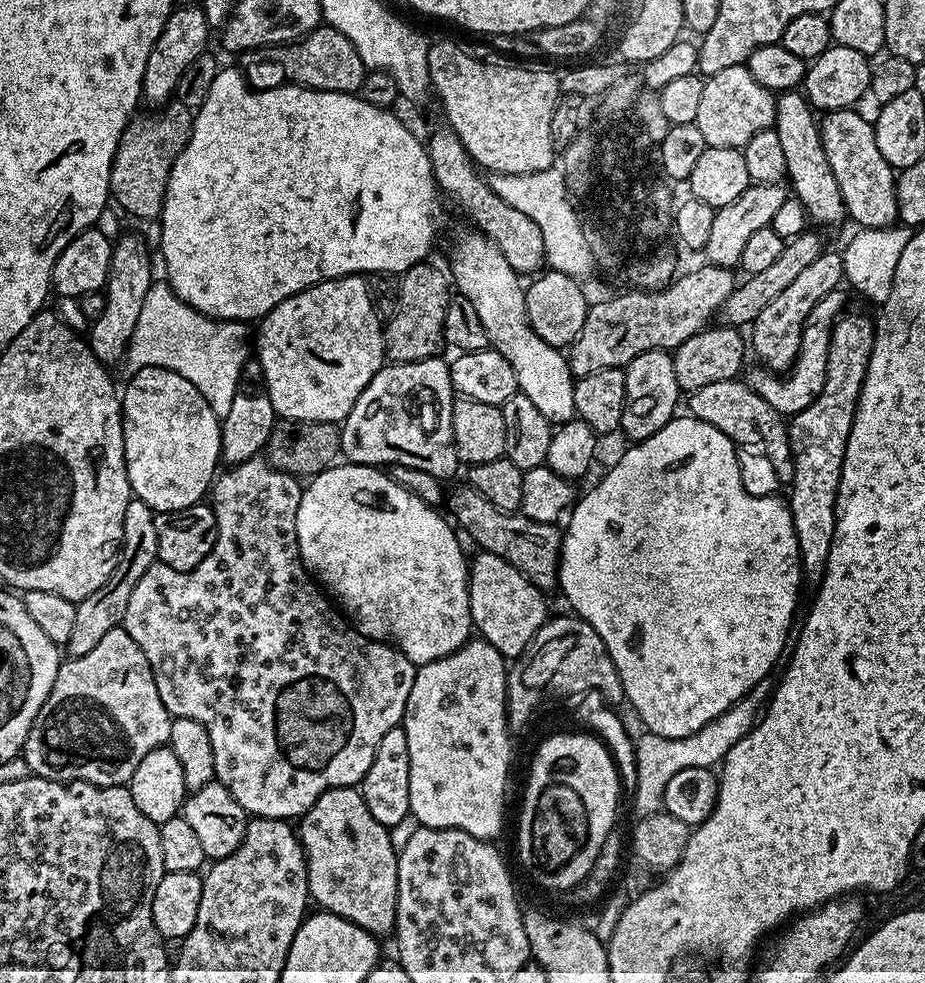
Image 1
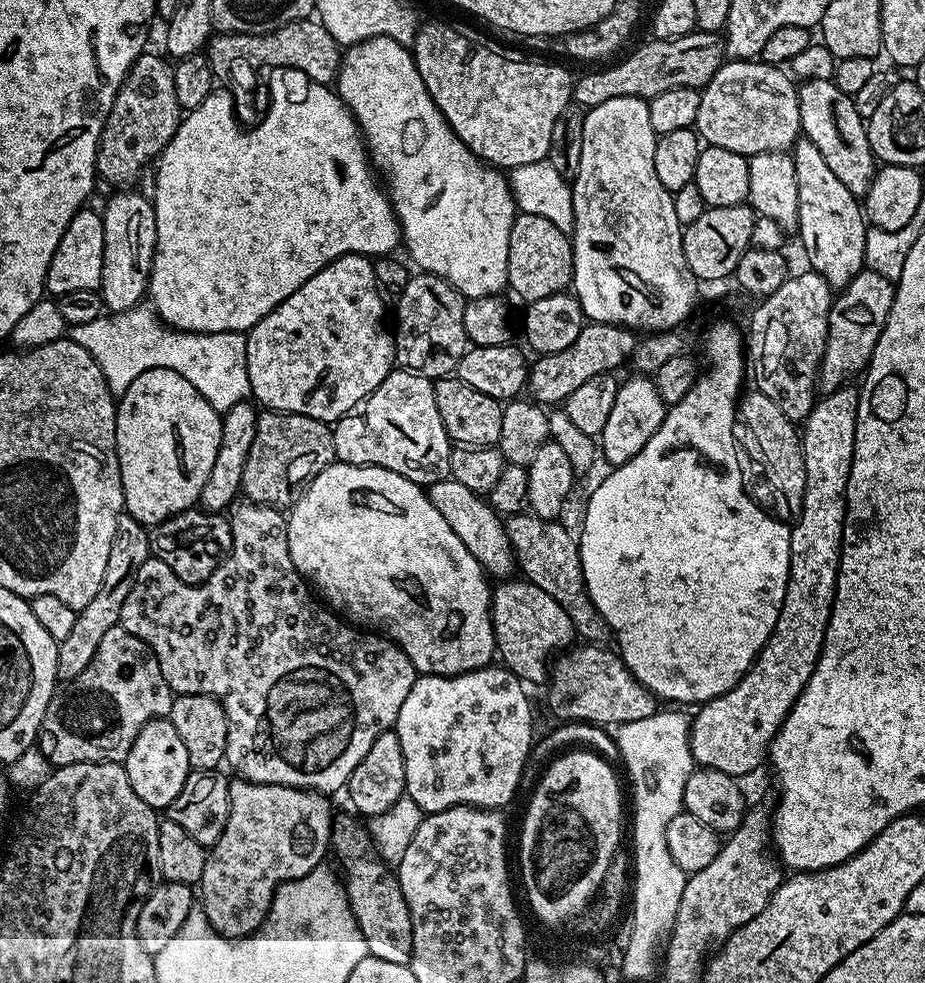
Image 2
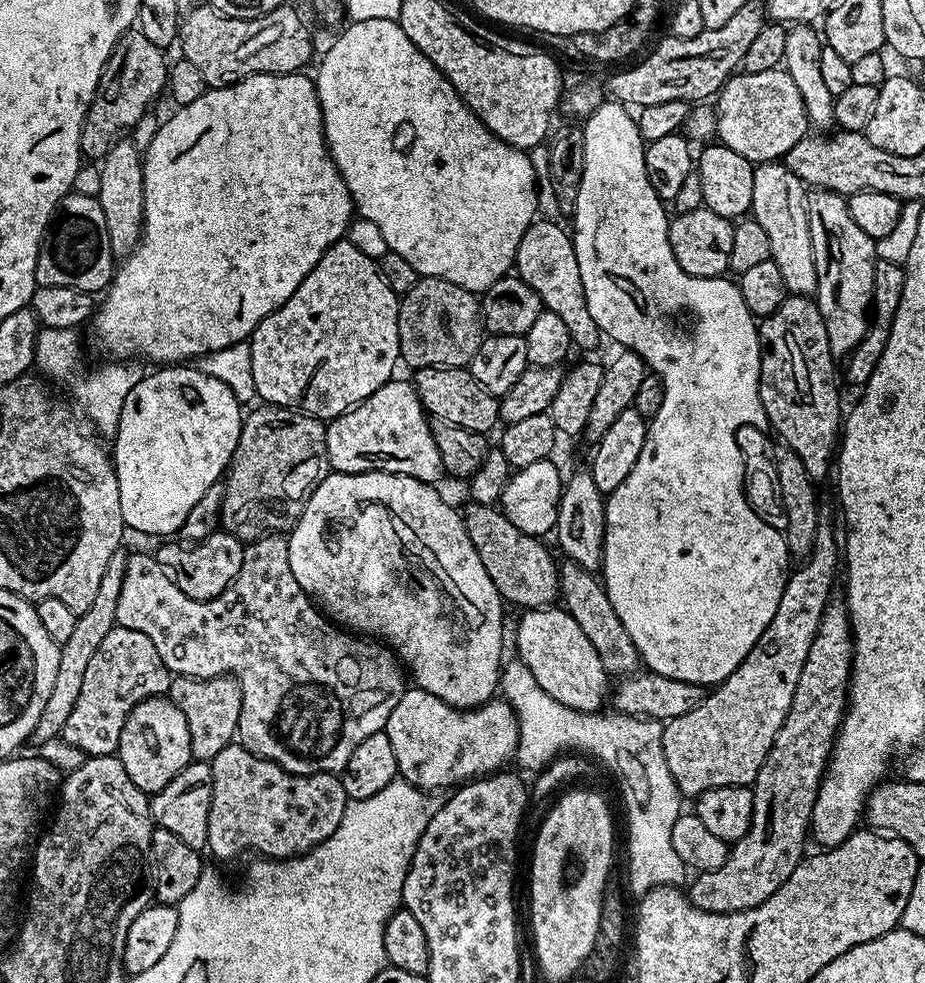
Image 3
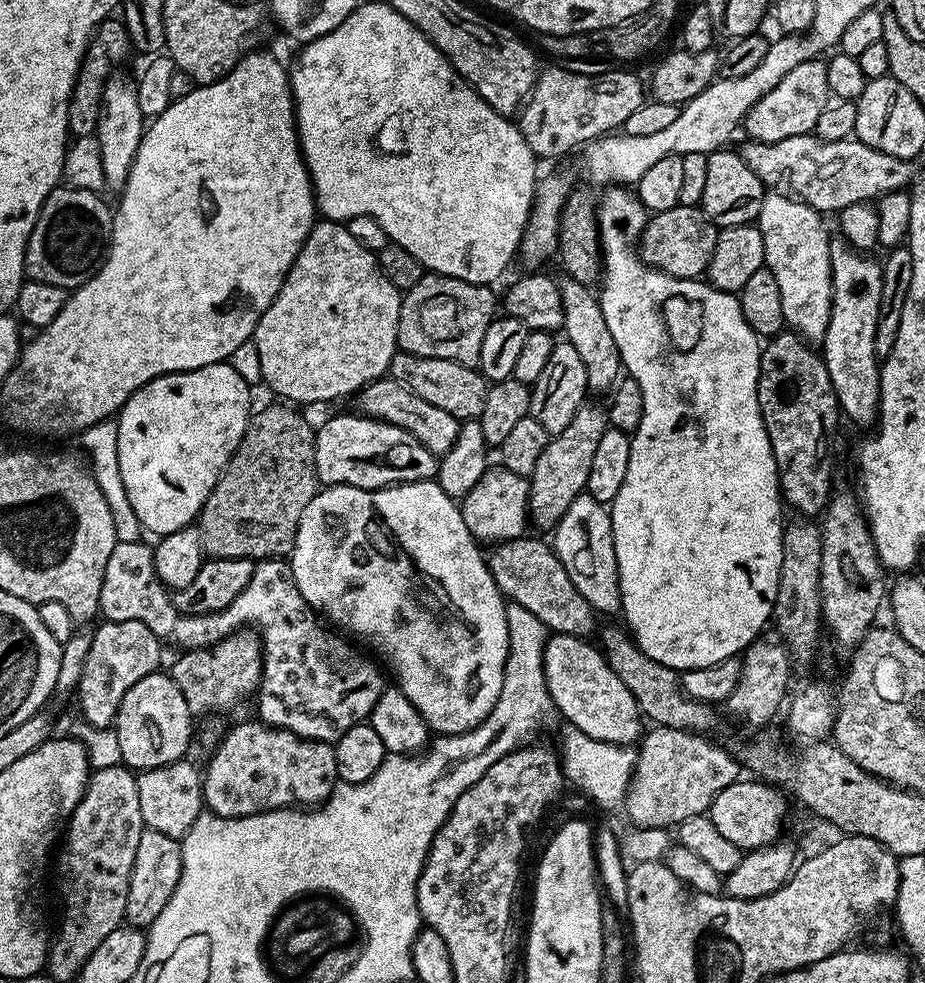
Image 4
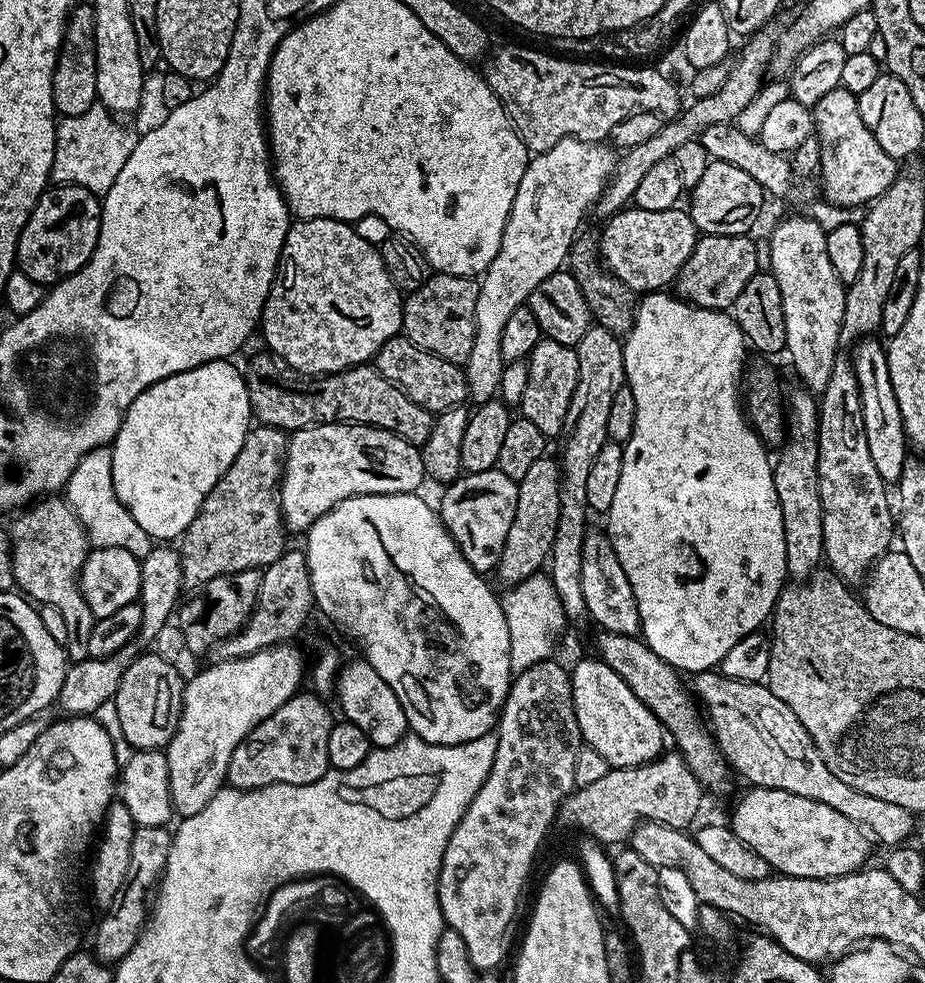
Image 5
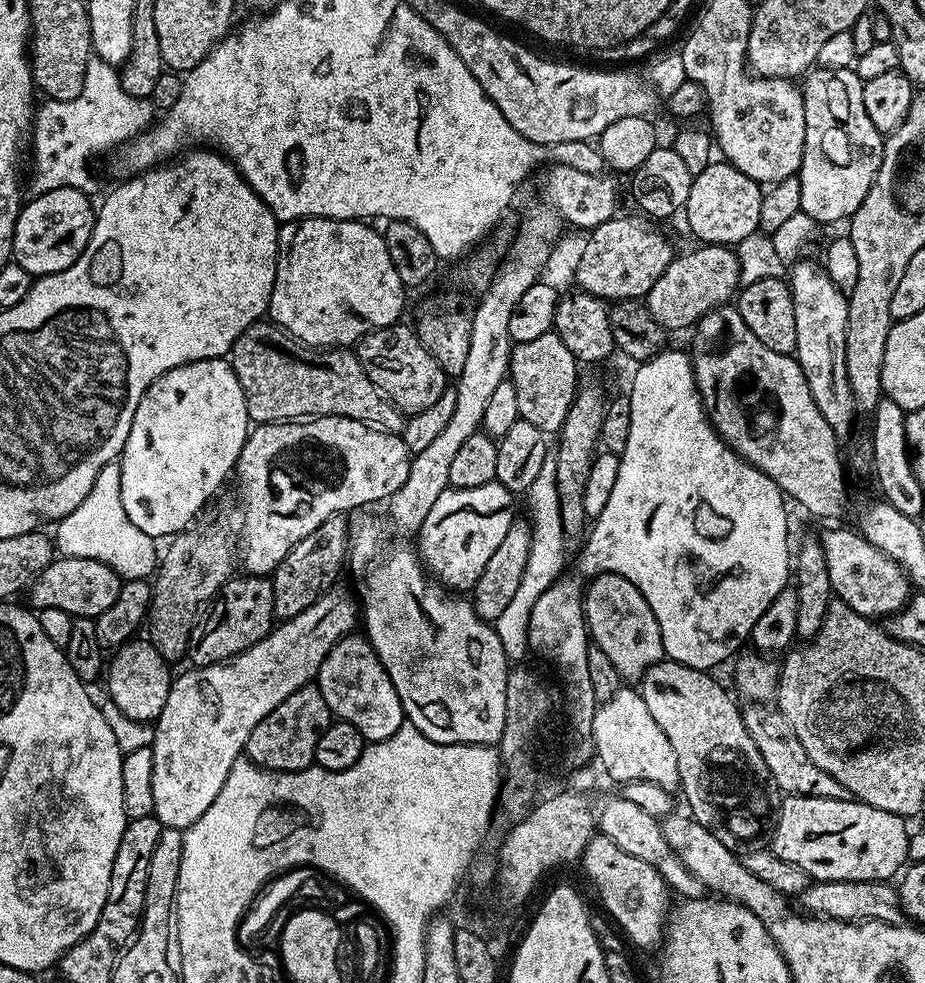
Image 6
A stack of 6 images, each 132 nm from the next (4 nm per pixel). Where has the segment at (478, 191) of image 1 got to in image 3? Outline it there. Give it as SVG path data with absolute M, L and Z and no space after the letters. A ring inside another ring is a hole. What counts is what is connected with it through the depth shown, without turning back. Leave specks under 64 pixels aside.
M537 218L522 234L516 251L515 275L519 276L534 294L538 294L541 305L547 311L558 314L570 333L573 345L579 348L596 348L602 341L598 322L590 315L586 306L586 290L582 290L582 274L578 274L578 258L574 254L569 229L552 218Z

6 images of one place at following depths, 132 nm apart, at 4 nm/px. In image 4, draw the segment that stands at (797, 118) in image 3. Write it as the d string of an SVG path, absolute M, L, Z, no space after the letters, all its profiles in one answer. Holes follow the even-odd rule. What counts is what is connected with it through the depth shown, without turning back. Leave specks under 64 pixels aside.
M820 58L802 62L802 66L794 66L794 70L790 70L790 74L786 74L786 78L782 78L782 82L778 82L778 86L774 86L774 90L770 90L770 94L760 99L745 116L742 128L743 131L748 131L747 139L773 144L782 142L782 138L809 135L815 129L822 110L826 110L826 106L830 103L830 93L826 82L827 69L827 63Z

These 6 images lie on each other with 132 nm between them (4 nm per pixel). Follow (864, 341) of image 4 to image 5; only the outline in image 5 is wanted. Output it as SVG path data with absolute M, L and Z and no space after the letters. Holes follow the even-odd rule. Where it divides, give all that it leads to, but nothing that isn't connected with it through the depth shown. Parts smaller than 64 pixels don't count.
M865 338L855 345L850 359L854 366L854 374L858 378L860 397L862 398L862 422L866 426L866 443L870 446L870 458L874 461L878 474L886 482L896 482L900 478L902 459L900 460L900 443L905 443L904 423L902 422L902 410L898 410L898 398L894 398L894 382L890 382L890 366L888 354L883 343L879 344L876 338Z

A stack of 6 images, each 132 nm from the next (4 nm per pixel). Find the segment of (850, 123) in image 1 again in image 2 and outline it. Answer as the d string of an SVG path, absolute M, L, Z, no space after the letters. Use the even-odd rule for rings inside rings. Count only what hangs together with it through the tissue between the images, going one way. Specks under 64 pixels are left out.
M805 80L798 88L800 103L800 131L826 158L826 166L850 194L862 198L868 193L872 176L876 173L878 161L872 154L868 141L865 117L858 114L853 97L847 96L832 80Z

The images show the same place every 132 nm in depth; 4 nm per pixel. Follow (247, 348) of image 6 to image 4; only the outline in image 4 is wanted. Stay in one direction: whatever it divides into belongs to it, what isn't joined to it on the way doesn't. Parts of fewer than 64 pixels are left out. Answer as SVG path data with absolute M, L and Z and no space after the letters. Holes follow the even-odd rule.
M381 378L361 388L354 403L360 407L357 409L363 415L371 416L374 420L384 420L387 424L414 434L414 438L418 438L418 442L422 442L422 446L426 446L426 450L430 450L430 454L437 458L444 456L446 450L454 446L454 438L458 438L462 423L458 418L454 418L454 414L450 414L450 410L442 410L431 402L426 402L426 398L418 398L418 394L391 378Z

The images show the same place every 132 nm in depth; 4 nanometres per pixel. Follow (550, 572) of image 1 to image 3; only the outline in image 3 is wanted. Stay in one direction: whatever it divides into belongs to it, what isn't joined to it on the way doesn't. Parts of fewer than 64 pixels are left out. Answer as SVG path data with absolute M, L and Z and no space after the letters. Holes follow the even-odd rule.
M565 559L559 565L559 570L559 599L562 601L562 607L570 614L570 618L574 618L574 622L578 622L578 626L582 626L586 639L594 645L594 651L598 653L598 658L608 671L609 677L623 678L632 675L641 667L642 661L634 646L634 638L630 638L626 626L622 626L622 618L618 618L614 606L610 606L610 598L603 583L573 560Z

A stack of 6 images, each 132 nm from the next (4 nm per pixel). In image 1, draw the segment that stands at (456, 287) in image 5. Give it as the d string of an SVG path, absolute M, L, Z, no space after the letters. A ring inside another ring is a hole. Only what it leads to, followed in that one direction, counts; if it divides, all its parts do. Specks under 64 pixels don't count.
M421 262L403 272L400 276L396 312L387 317L383 329L385 357L398 364L409 364L415 360L440 356L440 348L445 347L444 323L449 299L450 280L445 269L443 272L442 269L435 268L432 262Z

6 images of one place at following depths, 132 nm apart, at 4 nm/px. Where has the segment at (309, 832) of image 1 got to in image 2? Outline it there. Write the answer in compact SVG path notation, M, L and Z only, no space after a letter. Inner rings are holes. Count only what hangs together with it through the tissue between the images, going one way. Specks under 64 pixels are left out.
M337 815L333 819L330 845L334 856L336 852L337 858L344 860L342 883L348 895L350 910L362 930L362 938L366 938L368 955L382 958L382 962L411 965L414 926L400 880L395 871L380 859L367 827L355 815L352 816Z

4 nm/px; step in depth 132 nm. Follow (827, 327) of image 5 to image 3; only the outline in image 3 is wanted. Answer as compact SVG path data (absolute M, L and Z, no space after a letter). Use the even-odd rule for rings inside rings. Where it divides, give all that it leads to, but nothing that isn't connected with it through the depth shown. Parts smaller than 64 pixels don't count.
M769 162L754 167L754 202L751 219L766 230L770 237L770 259L782 274L785 289L794 296L812 296L818 282L818 270L814 266L814 246L810 242L810 222L808 221L808 197L804 181L792 173L782 162Z

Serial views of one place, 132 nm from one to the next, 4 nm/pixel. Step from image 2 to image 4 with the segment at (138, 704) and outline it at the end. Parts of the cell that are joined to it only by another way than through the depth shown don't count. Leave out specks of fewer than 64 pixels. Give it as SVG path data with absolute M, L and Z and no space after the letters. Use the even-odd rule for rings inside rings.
M104 620L100 629L92 632L90 654L86 654L84 676L80 680L79 715L88 723L100 728L112 728L116 722L118 706L126 698L126 690L142 678L157 671L160 664L162 641L142 622L114 622Z

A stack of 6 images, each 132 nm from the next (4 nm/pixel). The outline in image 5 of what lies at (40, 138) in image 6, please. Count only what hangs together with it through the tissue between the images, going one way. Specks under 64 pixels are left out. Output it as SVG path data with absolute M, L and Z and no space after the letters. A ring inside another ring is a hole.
M99 106L86 110L86 114L63 117L56 126L51 183L73 184L97 194L108 192L122 166L126 166L126 158L130 158L130 150L134 150L138 139L137 133L120 124L123 123L117 117Z

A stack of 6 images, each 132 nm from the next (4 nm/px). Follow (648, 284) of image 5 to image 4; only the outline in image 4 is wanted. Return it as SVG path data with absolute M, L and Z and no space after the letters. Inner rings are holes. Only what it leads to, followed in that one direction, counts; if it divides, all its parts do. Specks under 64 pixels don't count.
M677 204L670 210L655 213L649 219L640 236L638 251L651 268L657 268L674 278L694 280L707 273L708 263L714 254L717 231L716 225L699 207Z

